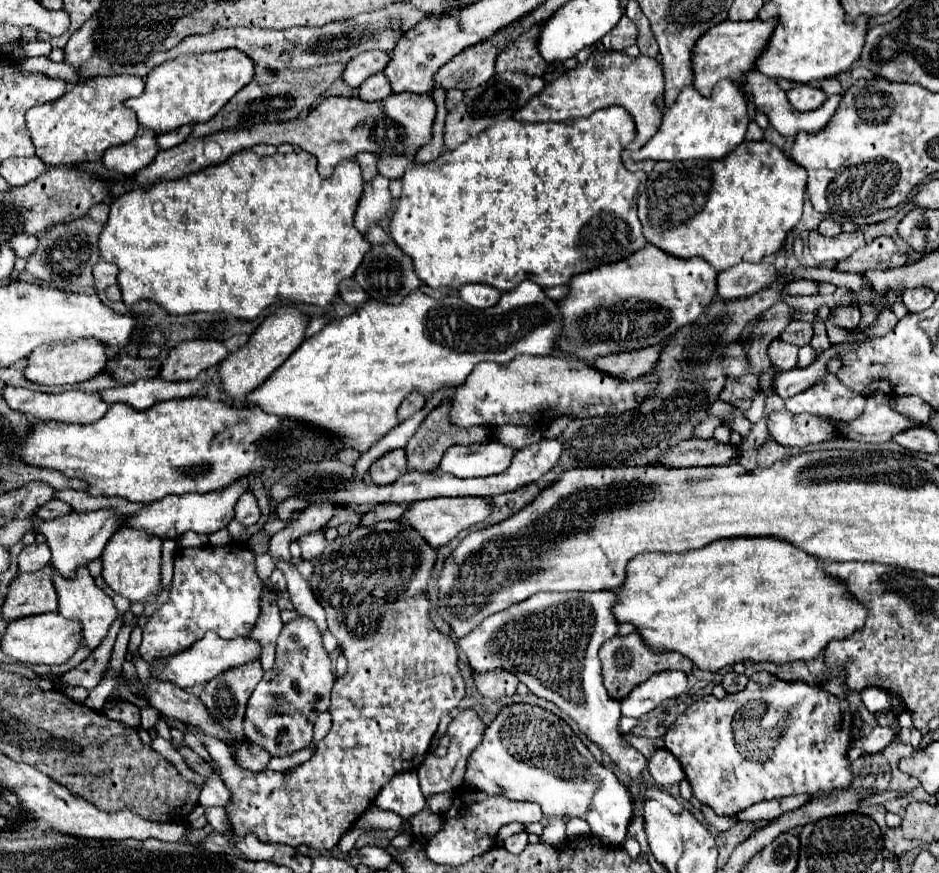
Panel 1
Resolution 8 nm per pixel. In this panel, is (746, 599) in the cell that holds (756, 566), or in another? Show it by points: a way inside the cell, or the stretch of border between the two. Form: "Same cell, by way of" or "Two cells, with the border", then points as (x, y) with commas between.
Same cell, by way of (748, 582)

